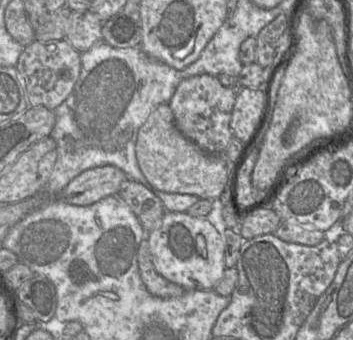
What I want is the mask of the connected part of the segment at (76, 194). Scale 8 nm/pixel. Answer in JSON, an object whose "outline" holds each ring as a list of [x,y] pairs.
{"outline":[[[112,165],[88,169],[72,179],[55,197],[71,205],[91,205],[117,195],[127,178],[124,171]]]}

